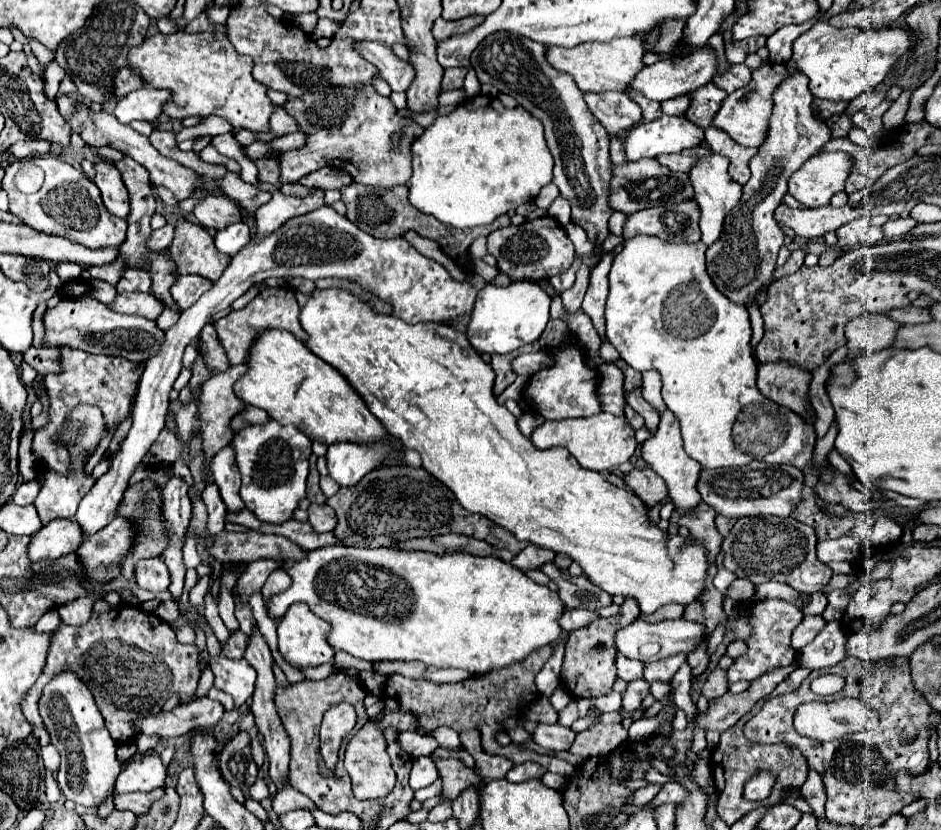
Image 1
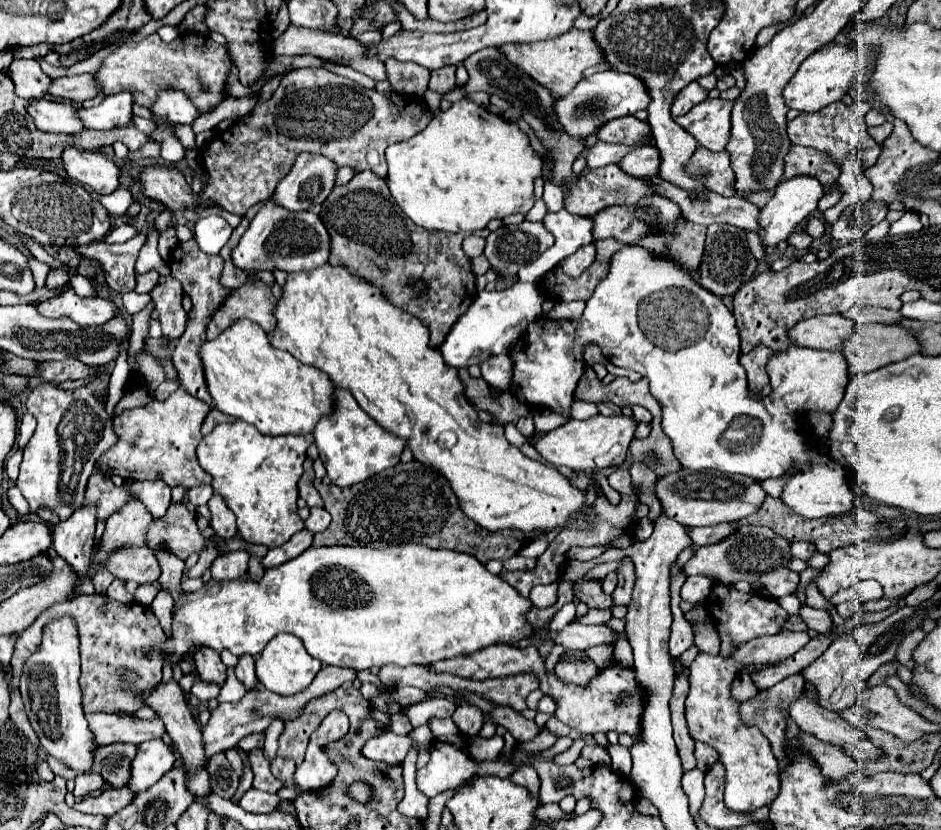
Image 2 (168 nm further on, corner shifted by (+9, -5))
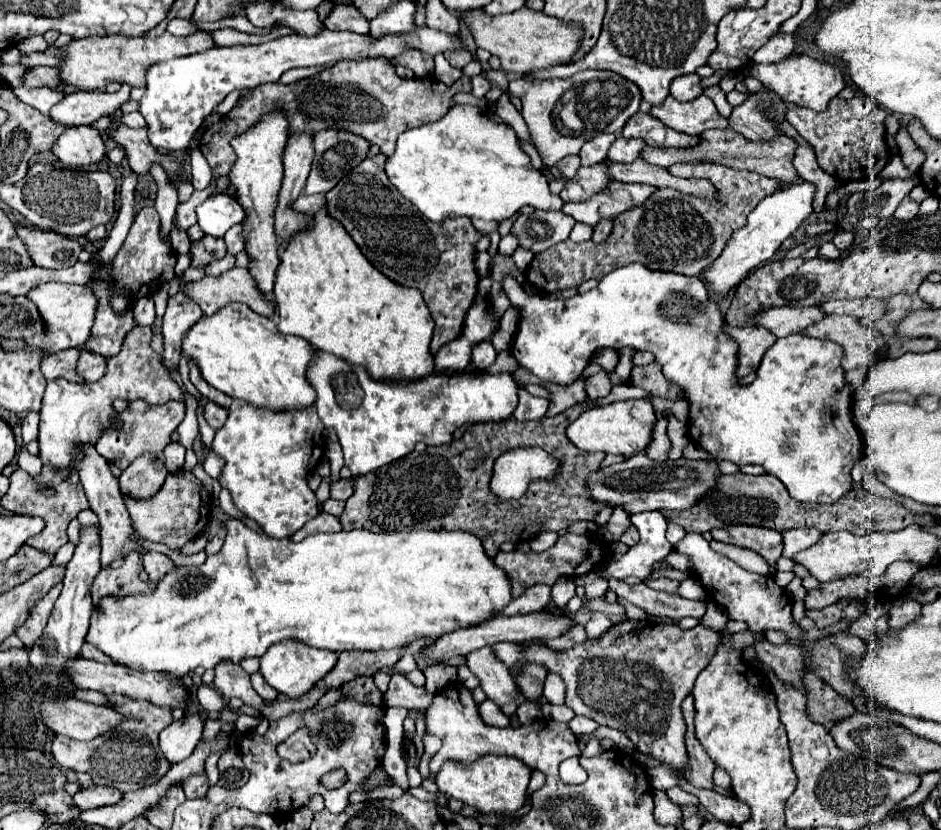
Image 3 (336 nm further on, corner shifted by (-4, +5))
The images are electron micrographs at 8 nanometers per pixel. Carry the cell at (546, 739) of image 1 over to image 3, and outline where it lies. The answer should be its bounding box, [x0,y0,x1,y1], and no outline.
[467,646,521,706]

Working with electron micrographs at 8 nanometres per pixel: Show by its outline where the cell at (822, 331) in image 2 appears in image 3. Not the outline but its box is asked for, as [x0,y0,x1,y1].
[757,306,825,338]

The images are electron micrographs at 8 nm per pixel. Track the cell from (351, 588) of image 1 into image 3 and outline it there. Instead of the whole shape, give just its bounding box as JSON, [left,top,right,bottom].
[87,518,511,676]

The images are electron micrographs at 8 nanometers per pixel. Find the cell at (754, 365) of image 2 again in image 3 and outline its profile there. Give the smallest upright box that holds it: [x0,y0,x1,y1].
[725,326,777,378]

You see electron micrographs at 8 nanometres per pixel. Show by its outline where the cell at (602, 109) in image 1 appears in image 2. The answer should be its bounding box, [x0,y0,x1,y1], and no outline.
[596,116,650,146]

